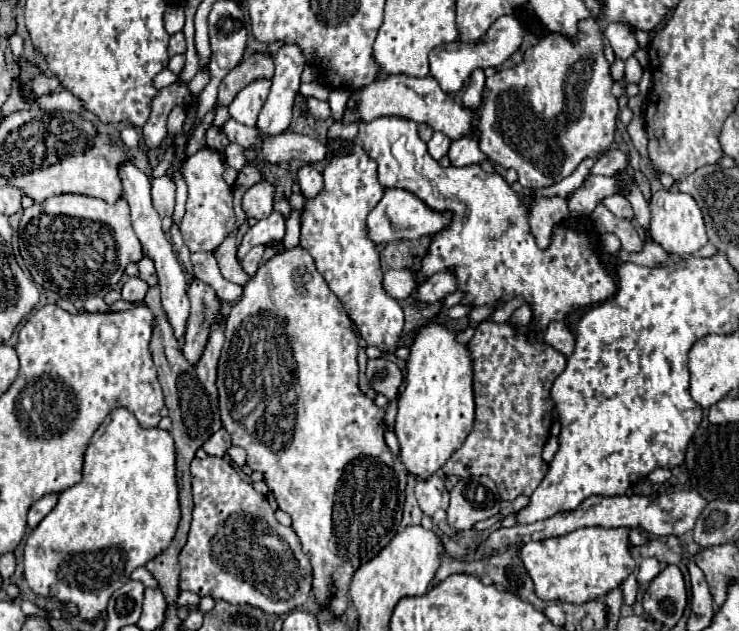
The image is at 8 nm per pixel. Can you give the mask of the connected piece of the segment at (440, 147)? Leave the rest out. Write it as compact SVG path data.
M433 133L431 141L427 143L427 149L429 149L429 155L431 155L435 161L439 161L441 157L447 155L449 145L451 145L451 139L449 139L447 135L443 135L443 133Z

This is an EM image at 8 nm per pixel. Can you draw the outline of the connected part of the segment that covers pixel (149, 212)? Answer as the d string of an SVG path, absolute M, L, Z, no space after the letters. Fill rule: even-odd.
M125 163L121 167L121 181L123 181L123 197L127 199L127 203L131 207L133 229L135 229L139 241L143 243L145 255L151 257L151 261L155 263L155 269L157 269L163 309L165 309L167 319L169 319L169 323L175 331L175 337L179 339L179 343L183 343L183 333L185 333L185 325L187 325L187 317L189 317L189 299L187 299L187 293L185 293L187 291L187 281L185 281L183 267L177 259L177 253L175 253L169 237L161 229L161 217L159 217L159 213L155 213L155 207L151 203L151 181L133 163Z

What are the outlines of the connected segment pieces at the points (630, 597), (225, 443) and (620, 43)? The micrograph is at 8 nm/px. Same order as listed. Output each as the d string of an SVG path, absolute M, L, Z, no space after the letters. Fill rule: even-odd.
M637 571L633 575L629 575L625 581L623 581L623 593L625 593L625 605L633 605L635 601L635 595L637 595Z
M219 429L217 433L213 433L207 439L207 443L203 445L207 455L213 455L213 457L225 457L229 447L231 447L231 439L229 439L229 433L225 429Z
M609 23L603 31L605 39L609 41L609 45L615 51L615 57L621 61L627 61L637 49L637 39L635 39L635 31L629 25L623 23Z

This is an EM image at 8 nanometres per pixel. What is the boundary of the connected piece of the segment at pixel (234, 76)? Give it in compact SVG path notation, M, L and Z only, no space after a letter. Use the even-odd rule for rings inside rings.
M255 53L247 59L243 59L231 73L227 73L219 85L219 95L217 95L217 105L229 107L231 101L235 99L235 93L239 89L245 89L251 81L257 79L271 79L273 77L273 59L263 53Z

